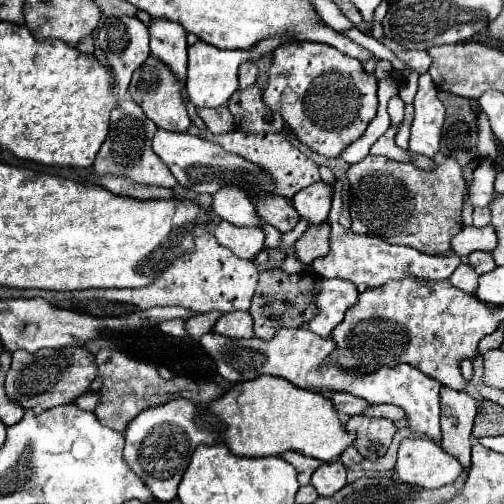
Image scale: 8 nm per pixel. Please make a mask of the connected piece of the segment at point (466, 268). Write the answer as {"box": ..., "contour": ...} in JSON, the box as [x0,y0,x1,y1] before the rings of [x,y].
{"box":[450,265,480,295],"contour":[[[458,265],[450,277],[450,283],[470,295],[476,295],[478,279],[480,279],[480,275],[476,275],[476,271],[470,265]]]}

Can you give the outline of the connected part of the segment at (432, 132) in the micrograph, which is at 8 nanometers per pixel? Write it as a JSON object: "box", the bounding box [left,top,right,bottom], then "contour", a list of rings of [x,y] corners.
{"box":[410,73,446,157],"contour":[[[428,73],[420,75],[414,109],[416,113],[410,131],[410,151],[434,157],[440,151],[440,135],[446,109],[438,99],[438,89]]]}

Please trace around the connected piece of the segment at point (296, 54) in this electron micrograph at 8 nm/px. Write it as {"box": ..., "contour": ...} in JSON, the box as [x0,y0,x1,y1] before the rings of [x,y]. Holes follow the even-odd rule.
{"box":[264,43,378,157],"contour":[[[284,43],[274,51],[264,101],[270,109],[280,111],[294,135],[324,157],[340,157],[342,149],[356,141],[376,117],[378,81],[368,75],[358,59],[342,55],[338,49],[320,43]],[[290,91],[290,99],[282,101],[282,93]]]}

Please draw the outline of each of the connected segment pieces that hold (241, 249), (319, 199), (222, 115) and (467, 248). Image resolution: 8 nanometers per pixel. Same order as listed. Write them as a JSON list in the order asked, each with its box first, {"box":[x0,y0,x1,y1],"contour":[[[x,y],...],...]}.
[{"box":[214,221,264,259],"contour":[[[222,221],[214,229],[214,237],[240,259],[254,259],[264,249],[264,229],[260,227],[234,227]]]},{"box":[292,181,332,225],"contour":[[[324,181],[312,183],[312,185],[304,187],[304,189],[300,189],[292,197],[292,205],[300,213],[300,217],[308,219],[314,225],[328,219],[330,203],[332,203],[332,187],[328,183],[324,183]]]},{"box":[198,105,234,133],"contour":[[[226,105],[218,109],[198,109],[198,117],[204,121],[210,133],[224,133],[234,129],[234,117],[230,115]]]},{"box":[452,225,496,255],"contour":[[[492,225],[482,229],[462,227],[462,231],[452,239],[452,251],[458,255],[470,255],[472,251],[494,251],[496,241],[496,229]]]}]

